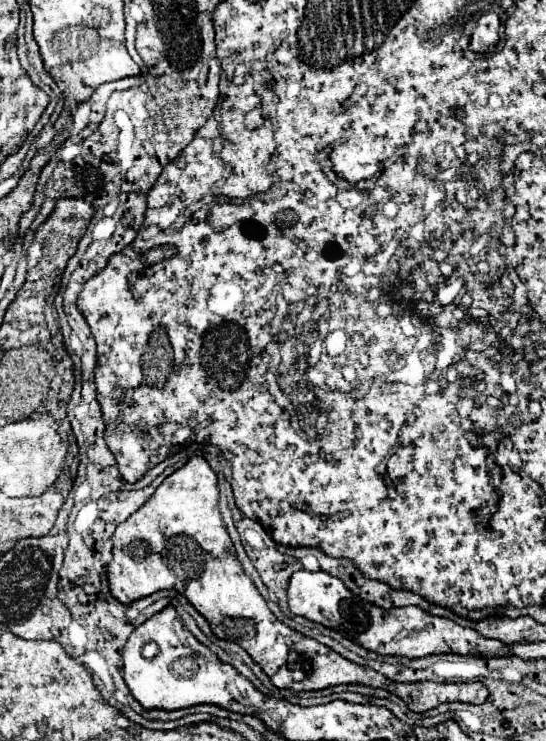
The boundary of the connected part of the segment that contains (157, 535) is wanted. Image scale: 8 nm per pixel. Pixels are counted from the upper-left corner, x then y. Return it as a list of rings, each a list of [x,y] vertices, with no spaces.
[[[200,456],[190,458],[186,466],[170,474],[156,488],[152,498],[116,528],[112,542],[114,558],[106,566],[106,574],[110,594],[118,602],[132,604],[158,590],[176,590],[184,594],[208,620],[214,636],[240,644],[276,688],[302,692],[340,684],[368,684],[390,690],[418,714],[432,710],[442,702],[484,704],[488,698],[488,690],[482,682],[396,684],[380,672],[354,664],[328,646],[292,632],[282,624],[270,612],[266,600],[236,560],[232,540],[218,508],[216,472]]]

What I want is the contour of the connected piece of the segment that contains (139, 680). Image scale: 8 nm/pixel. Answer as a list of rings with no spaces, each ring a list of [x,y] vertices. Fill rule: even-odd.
[[[166,606],[162,612],[148,618],[144,624],[140,624],[128,638],[124,650],[124,680],[132,692],[132,696],[140,702],[144,710],[180,710],[190,708],[196,704],[214,704],[230,712],[238,714],[252,714],[256,718],[262,718],[268,724],[276,724],[278,716],[274,714],[274,702],[260,694],[250,680],[240,676],[234,666],[224,664],[218,660],[218,656],[200,644],[190,630],[184,626],[182,618],[176,614],[174,606]],[[148,642],[156,642],[160,652],[148,660],[142,656],[142,648]]]

